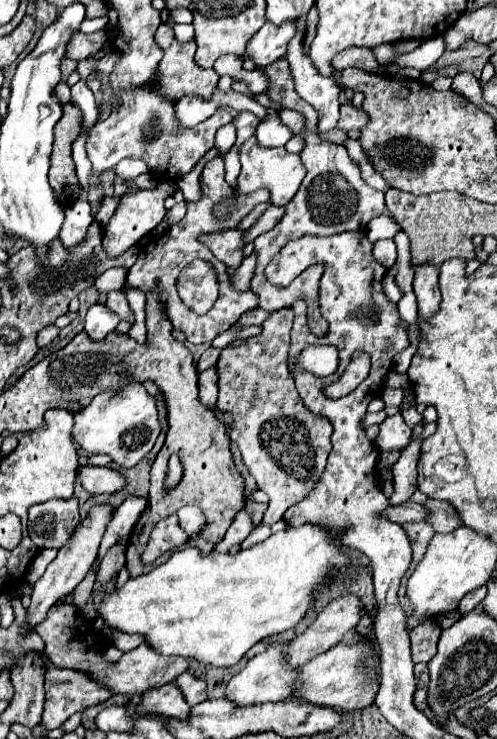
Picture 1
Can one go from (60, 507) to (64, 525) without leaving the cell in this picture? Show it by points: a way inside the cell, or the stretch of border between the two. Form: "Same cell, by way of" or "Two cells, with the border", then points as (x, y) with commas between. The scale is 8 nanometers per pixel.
Same cell, by way of (66, 515)

